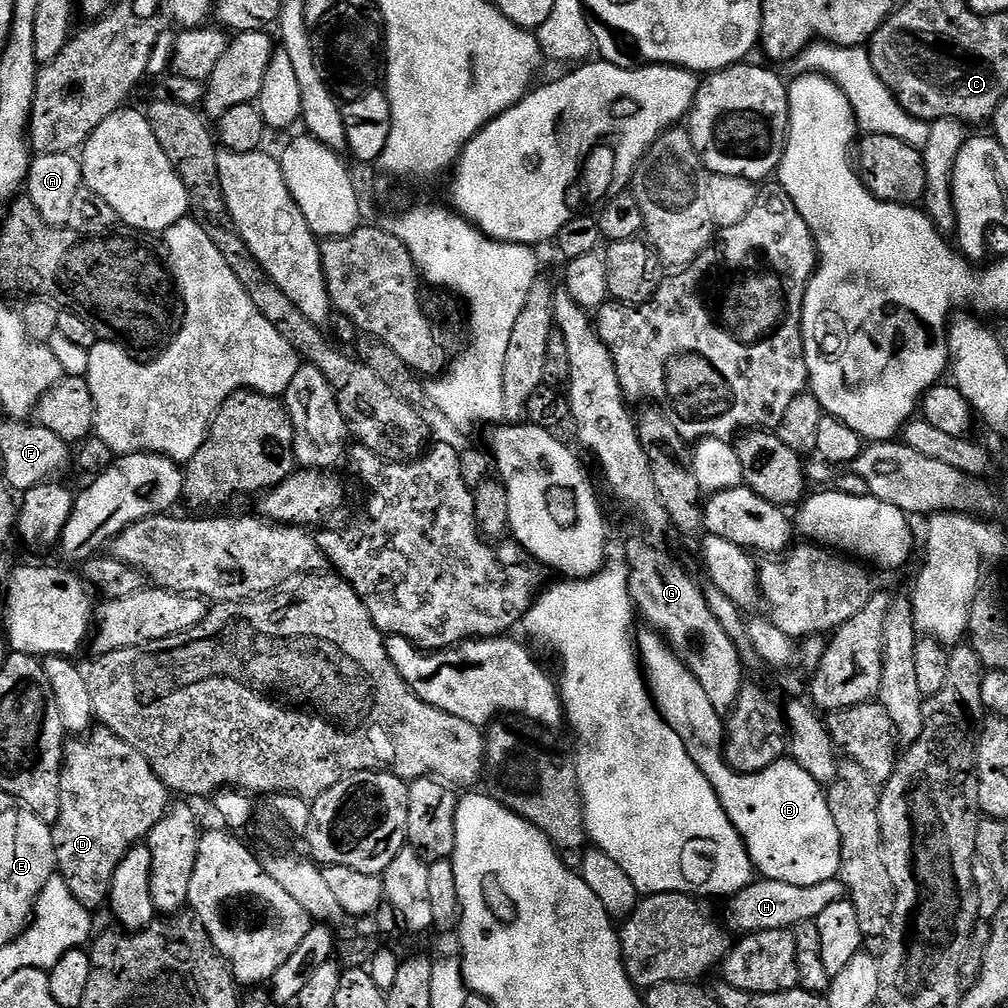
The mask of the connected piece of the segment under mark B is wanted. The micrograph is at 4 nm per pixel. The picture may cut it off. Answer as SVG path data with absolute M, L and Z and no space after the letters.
M647 630L648 632L639 633L638 636L638 659L642 665L644 678L648 686L648 691L652 694L652 699L656 702L656 709L664 716L664 721L674 730L674 734L678 734L678 738L684 740L686 746L686 754L690 754L690 758L694 758L694 766L698 766L698 770L702 770L702 774L706 774L706 778L710 782L710 786L714 786L714 794L718 794L718 798L722 802L722 810L726 810L726 814L730 818L730 822L738 830L738 834L743 838L746 850L752 859L753 869L763 879L777 880L778 882L790 882L790 886L818 886L818 882L826 882L827 880L835 880L840 875L842 867L840 863L840 835L838 834L838 826L834 822L834 818L830 814L830 806L828 805L828 798L825 789L821 783L811 777L809 773L796 764L792 758L785 758L783 760L775 760L766 770L761 772L735 772L729 766L727 759L724 757L724 745L726 743L726 724L722 719L721 713L714 710L714 706L710 702L710 698L706 696L706 690L702 686L702 682L698 682L698 678L692 676L688 665L684 663L683 659L678 655L677 649L673 648L671 643L665 637L661 636L659 631Z

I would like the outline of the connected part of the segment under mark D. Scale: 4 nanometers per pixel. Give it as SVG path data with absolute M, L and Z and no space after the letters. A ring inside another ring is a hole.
M103 726L97 727L95 730L89 731L83 738L76 740L67 745L64 754L64 768L60 772L60 789L62 790L62 810L58 814L55 824L51 825L52 841L56 847L56 866L58 874L66 882L66 886L70 886L70 894L74 894L74 898L78 898L78 902L82 902L82 906L89 910L97 910L96 908L105 907L108 891L112 885L114 878L114 870L118 870L118 862L122 862L122 858L126 858L126 854L131 848L136 847L150 834L150 830L154 830L154 826L158 826L158 822L167 814L170 807L170 789L166 787L160 780L160 776L152 769L150 762L140 753L134 746L130 746L130 742L122 742L122 738L118 738L112 731Z

